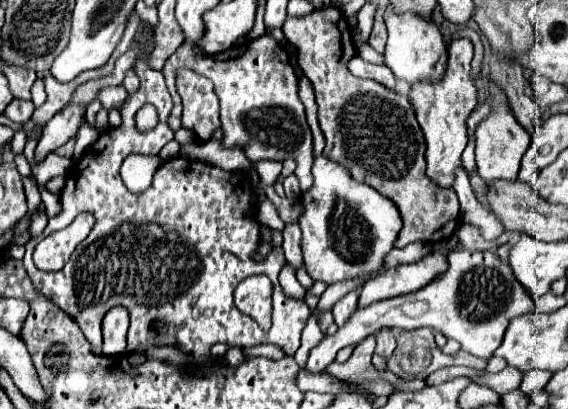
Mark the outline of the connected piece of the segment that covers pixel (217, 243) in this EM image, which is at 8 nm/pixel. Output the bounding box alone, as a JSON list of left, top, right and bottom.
[22,27,310,361]

